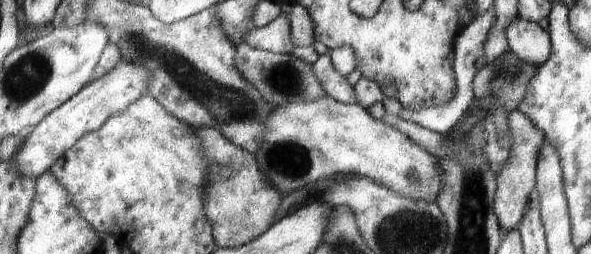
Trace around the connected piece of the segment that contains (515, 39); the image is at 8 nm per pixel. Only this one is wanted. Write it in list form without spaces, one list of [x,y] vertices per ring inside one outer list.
[[[515,17],[507,27],[507,41],[515,57],[525,63],[540,66],[553,53],[550,32],[521,17]]]

